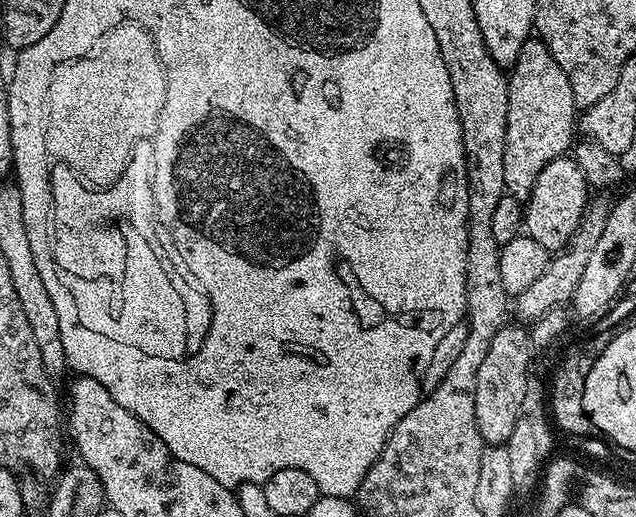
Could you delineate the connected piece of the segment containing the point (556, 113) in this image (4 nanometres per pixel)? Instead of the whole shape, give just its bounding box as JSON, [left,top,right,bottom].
[504,38,575,202]

